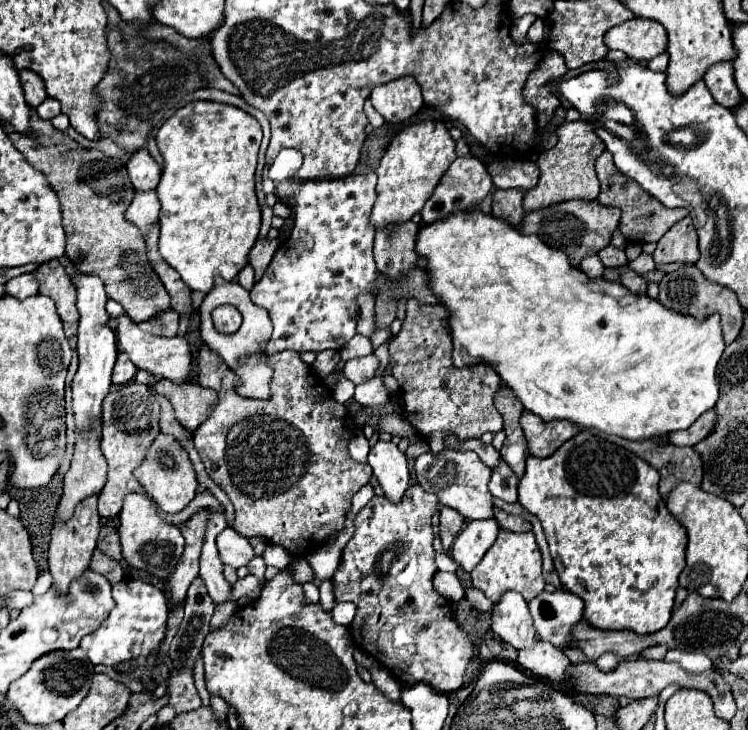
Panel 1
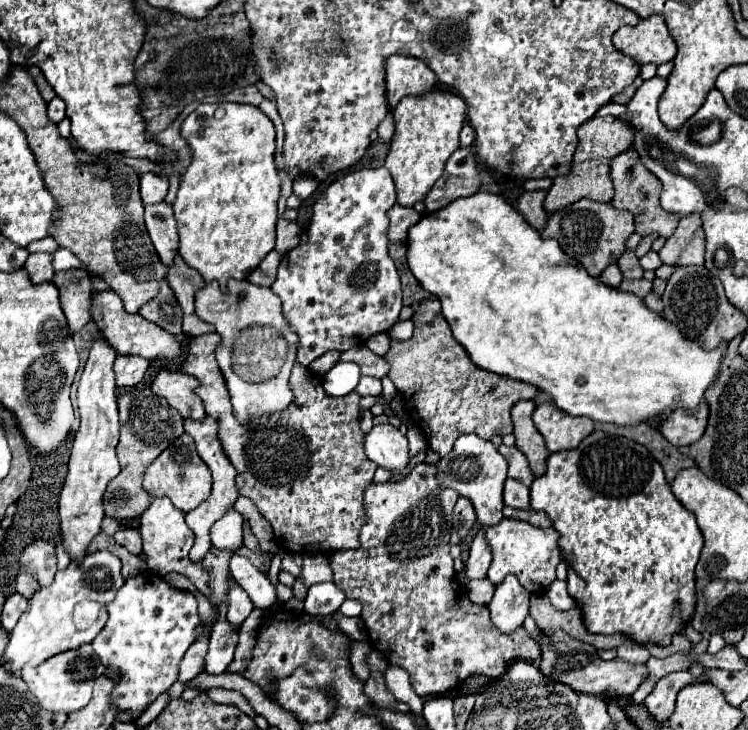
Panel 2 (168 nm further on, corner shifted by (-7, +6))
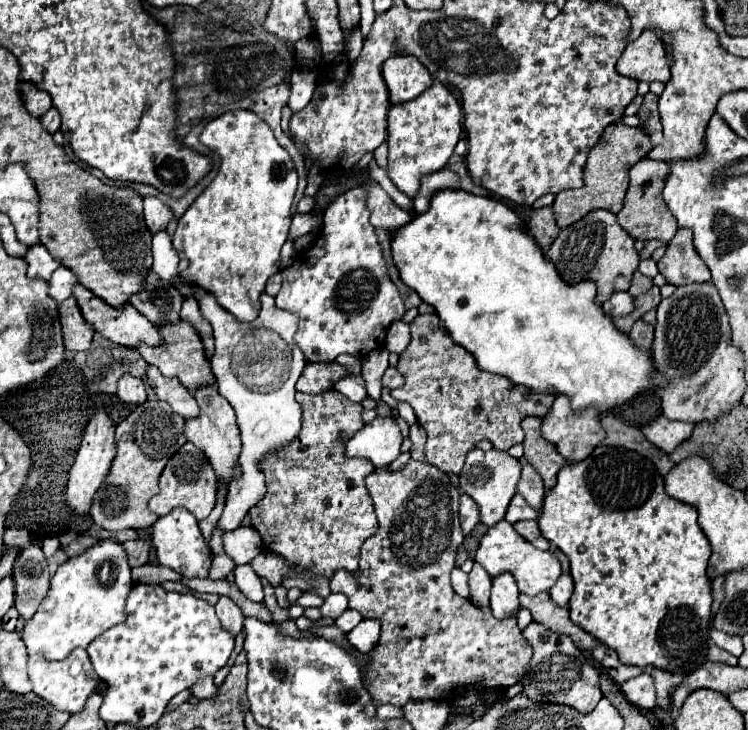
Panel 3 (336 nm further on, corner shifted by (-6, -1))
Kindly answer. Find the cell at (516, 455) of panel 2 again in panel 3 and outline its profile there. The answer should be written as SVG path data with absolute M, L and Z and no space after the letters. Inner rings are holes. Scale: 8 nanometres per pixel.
M523 462L523 474L519 480L519 494L527 500L529 506L533 506L537 512L541 512L543 498L545 498L545 486L543 486L541 476L527 462Z

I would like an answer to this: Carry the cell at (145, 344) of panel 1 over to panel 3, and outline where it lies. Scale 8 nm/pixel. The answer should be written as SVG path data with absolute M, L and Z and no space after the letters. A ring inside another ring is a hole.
M77 284L73 288L73 296L81 308L81 314L83 318L99 332L103 334L105 338L109 338L111 342L117 342L117 344L123 344L127 348L135 348L139 342L145 342L147 346L159 346L161 344L161 338L159 338L159 330L139 312L135 312L135 308L131 308L131 304L127 302L123 310L119 308L111 308L107 302L99 300L95 294L87 292L87 288L83 288L81 284Z

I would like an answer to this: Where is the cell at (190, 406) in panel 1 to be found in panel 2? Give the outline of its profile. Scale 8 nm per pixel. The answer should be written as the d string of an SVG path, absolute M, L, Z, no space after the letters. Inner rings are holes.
M160 371L152 383L152 391L160 397L166 397L168 403L180 411L184 419L204 419L204 407L200 397L196 395L196 387L200 383L196 377L186 375L182 371Z

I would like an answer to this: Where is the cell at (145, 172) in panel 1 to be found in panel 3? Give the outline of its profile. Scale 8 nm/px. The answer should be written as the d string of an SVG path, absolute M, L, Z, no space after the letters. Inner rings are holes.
M155 196L143 198L143 204L145 204L145 224L149 232L155 234L159 230L165 230L173 218L173 212Z

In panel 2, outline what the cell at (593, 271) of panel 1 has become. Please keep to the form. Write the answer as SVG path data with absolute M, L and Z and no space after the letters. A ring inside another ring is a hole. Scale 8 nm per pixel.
M616 263L608 265L608 269L604 269L604 275L600 275L600 281L606 285L612 285L612 287L618 287L622 281L622 273L620 273L618 265Z

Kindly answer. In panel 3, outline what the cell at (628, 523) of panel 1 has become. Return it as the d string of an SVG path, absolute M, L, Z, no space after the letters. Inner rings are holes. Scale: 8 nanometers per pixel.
M597 446L593 454L581 462L573 462L561 468L557 476L557 486L551 488L551 492L545 496L543 510L537 520L543 536L553 542L571 562L571 576L575 580L575 590L569 600L569 612L571 620L579 624L585 632L595 636L599 642L609 646L611 650L617 652L619 660L627 666L655 666L673 674L687 676L695 668L707 662L707 648L709 648L709 620L711 620L711 604L713 604L713 594L711 594L711 578L707 576L707 562L711 556L711 546L707 536L697 524L697 508L677 502L671 496L667 496L663 488L663 476L657 472L651 460L643 458L637 452L629 452L623 448L611 448L611 446Z

